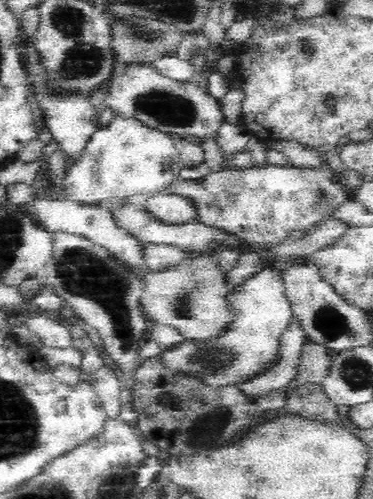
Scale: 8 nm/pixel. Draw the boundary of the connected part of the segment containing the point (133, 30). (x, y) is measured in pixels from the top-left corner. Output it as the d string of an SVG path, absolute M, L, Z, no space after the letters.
M130 17L124 20L111 20L112 49L115 60L123 64L151 63L160 56L176 55L177 45L182 41L183 32L176 26L162 22L160 19Z

